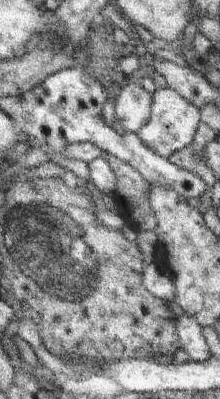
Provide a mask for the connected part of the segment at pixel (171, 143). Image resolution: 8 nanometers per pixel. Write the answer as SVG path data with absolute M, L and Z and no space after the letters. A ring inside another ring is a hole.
M169 85L164 89L158 89L153 94L153 102L152 116L148 124L138 132L138 136L158 156L170 158L174 152L190 146L195 141L196 131L201 122L200 108L194 106L194 102L188 102L188 99L184 98L182 94L178 94Z

